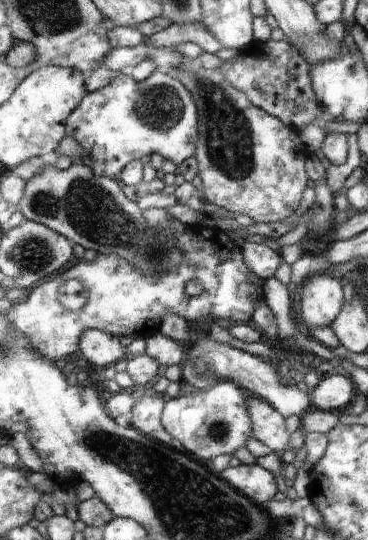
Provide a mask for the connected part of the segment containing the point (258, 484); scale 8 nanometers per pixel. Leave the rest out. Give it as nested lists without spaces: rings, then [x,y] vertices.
[[[240,464],[236,467],[228,466],[221,472],[235,489],[241,490],[245,496],[253,500],[254,505],[261,506],[277,493],[277,483],[273,473],[267,471],[258,464]]]

